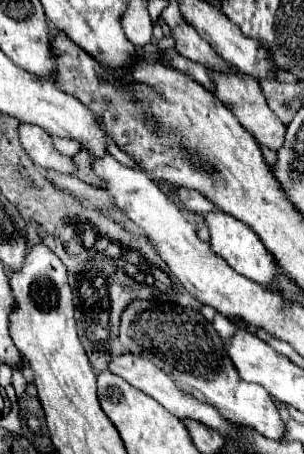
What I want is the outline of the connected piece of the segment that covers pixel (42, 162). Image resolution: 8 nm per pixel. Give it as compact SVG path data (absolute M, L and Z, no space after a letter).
M21 124L19 138L21 138L25 152L31 156L31 160L37 166L51 168L51 170L57 170L63 174L73 174L77 170L71 156L63 156L55 150L51 136L45 130L31 126L31 124Z

